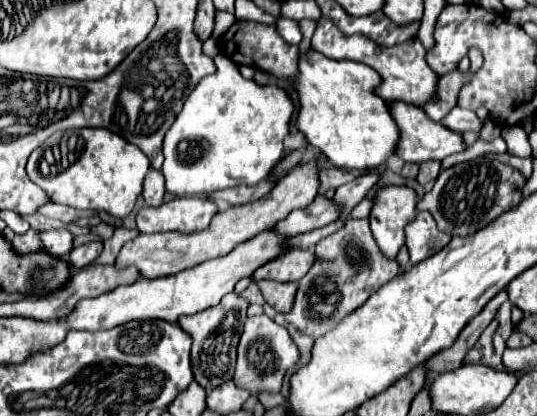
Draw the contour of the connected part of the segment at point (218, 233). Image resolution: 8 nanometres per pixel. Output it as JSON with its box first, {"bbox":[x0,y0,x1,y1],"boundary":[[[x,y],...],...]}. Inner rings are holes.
{"bbox":[117,159,319,279],"boundary":[[[311,159],[307,163],[301,163],[293,167],[273,189],[267,193],[267,197],[261,197],[259,201],[247,203],[247,205],[235,205],[225,211],[219,211],[211,225],[199,233],[157,233],[157,235],[139,235],[133,241],[127,241],[117,257],[117,267],[135,265],[139,273],[147,279],[157,279],[165,275],[175,275],[183,269],[189,269],[191,265],[199,265],[207,259],[215,259],[221,255],[227,255],[235,245],[259,235],[265,229],[271,229],[277,221],[285,219],[293,209],[303,209],[311,205],[311,201],[319,193],[319,165],[317,159]]]}

